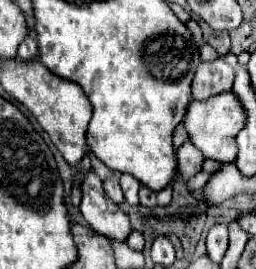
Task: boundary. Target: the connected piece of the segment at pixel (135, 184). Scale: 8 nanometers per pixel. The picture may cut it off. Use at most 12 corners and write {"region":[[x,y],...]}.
{"region":[[121,175],[129,205],[139,205],[137,197],[141,183],[133,175]]}

